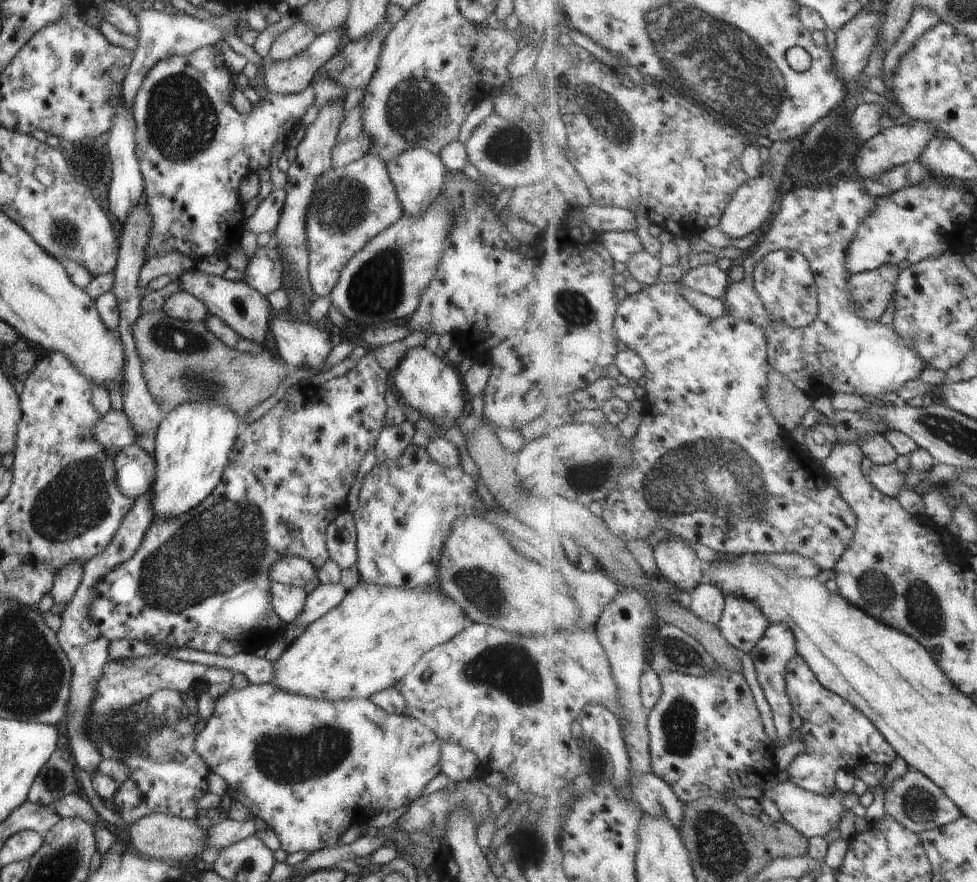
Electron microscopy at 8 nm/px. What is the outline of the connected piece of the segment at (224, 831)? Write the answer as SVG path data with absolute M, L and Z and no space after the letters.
M225 818L206 829L206 844L220 849L233 844L235 841L251 836L255 834L255 831L258 830L259 832L266 827L266 824L258 818L251 818L246 821L234 821Z

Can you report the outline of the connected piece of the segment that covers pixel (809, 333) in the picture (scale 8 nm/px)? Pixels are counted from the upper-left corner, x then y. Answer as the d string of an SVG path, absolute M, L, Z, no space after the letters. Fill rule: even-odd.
M840 179L835 184L821 188L805 188L786 186L783 190L769 228L765 229L759 240L749 249L745 255L742 266L745 270L745 278L738 282L731 282L729 292L725 295L724 302L729 314L741 321L749 321L763 328L768 339L768 363L771 368L778 370L782 375L793 381L806 395L816 399L825 395L831 398L837 392L851 393L855 395L868 394L871 398L885 392L897 393L897 390L907 382L919 379L925 366L922 358L912 347L904 344L904 339L896 334L891 326L885 326L877 320L865 320L856 314L857 307L852 302L848 292L848 278L853 273L848 271L848 246L853 244L856 232L864 224L864 218L868 217L873 209L879 205L879 198L869 196L863 190L862 179ZM775 251L799 251L810 264L813 271L818 294L818 317L808 327L791 327L785 322L777 322L763 305L754 285L754 270L757 263L761 262L768 254Z

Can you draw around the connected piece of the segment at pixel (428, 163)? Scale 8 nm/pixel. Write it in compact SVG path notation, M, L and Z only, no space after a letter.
M412 147L400 155L393 157L386 165L386 169L395 187L402 212L407 213L413 219L425 212L426 208L434 201L439 194L444 181L446 168L436 154L423 147Z

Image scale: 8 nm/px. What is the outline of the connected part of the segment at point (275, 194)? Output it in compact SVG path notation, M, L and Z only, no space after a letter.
M271 189L267 197L257 205L253 214L243 220L242 232L248 230L253 234L259 234L260 232L269 233L270 230L273 230L283 208L284 198L284 189Z

